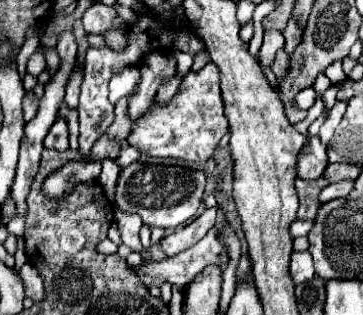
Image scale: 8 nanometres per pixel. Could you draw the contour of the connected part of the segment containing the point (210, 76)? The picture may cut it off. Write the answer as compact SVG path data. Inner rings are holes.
M208 62L202 70L190 70L178 92L164 104L152 100L148 110L132 122L128 144L140 154L156 158L182 158L192 162L206 162L212 158L218 142L228 130L228 120L224 120L224 102L220 89L220 72L216 64Z

